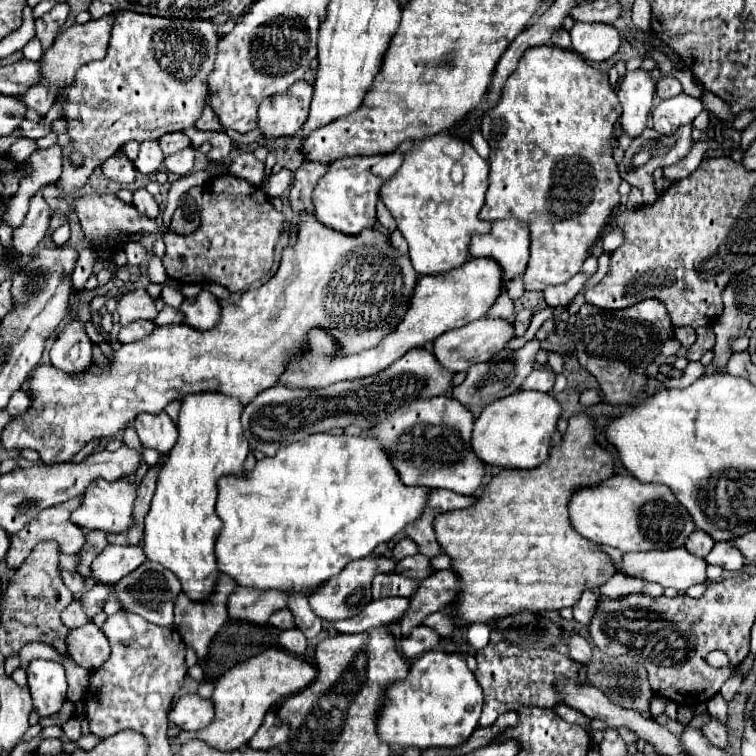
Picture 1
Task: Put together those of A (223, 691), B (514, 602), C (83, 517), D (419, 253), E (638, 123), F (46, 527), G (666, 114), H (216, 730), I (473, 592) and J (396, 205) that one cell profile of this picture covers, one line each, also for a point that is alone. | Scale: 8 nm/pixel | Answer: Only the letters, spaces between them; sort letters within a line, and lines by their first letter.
A H
B I
C
D J
E
F
G

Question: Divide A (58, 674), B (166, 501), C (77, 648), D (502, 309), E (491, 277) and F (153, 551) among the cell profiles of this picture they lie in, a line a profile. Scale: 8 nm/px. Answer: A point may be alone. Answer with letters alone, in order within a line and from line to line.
A
B F
C
D
E

